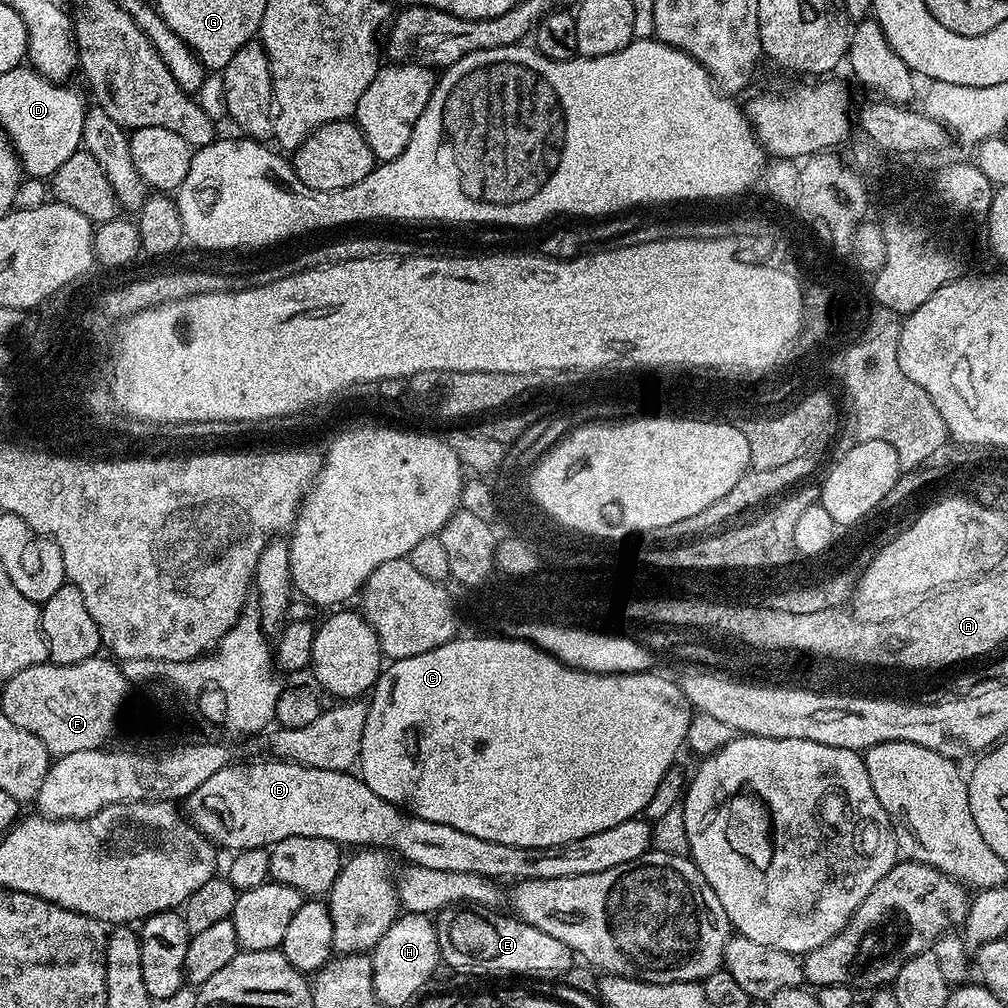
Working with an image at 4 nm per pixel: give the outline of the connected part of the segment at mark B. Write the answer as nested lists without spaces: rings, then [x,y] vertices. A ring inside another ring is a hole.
[[[279,758],[256,760],[253,764],[228,764],[218,770],[218,774],[206,778],[206,782],[202,782],[202,786],[198,786],[198,790],[194,790],[194,794],[190,794],[187,800],[183,801],[182,808],[187,819],[201,834],[221,849],[232,848],[233,853],[247,848],[271,846],[282,842],[282,838],[326,838],[341,846],[356,844],[352,846],[387,850],[392,854],[397,852],[404,862],[417,864],[426,870],[450,870],[450,874],[478,874],[497,882],[598,874],[601,870],[622,866],[622,862],[634,862],[634,858],[642,858],[642,854],[646,854],[653,847],[653,825],[644,818],[618,822],[618,826],[610,826],[610,830],[598,830],[598,834],[586,834],[586,838],[545,848],[486,842],[486,838],[462,834],[462,830],[454,830],[454,826],[442,826],[442,822],[426,822],[397,808],[396,805],[378,798],[378,794],[374,794],[374,790],[370,790],[370,786],[366,786],[366,782],[351,771],[307,768],[305,764],[293,764],[291,760]]]

